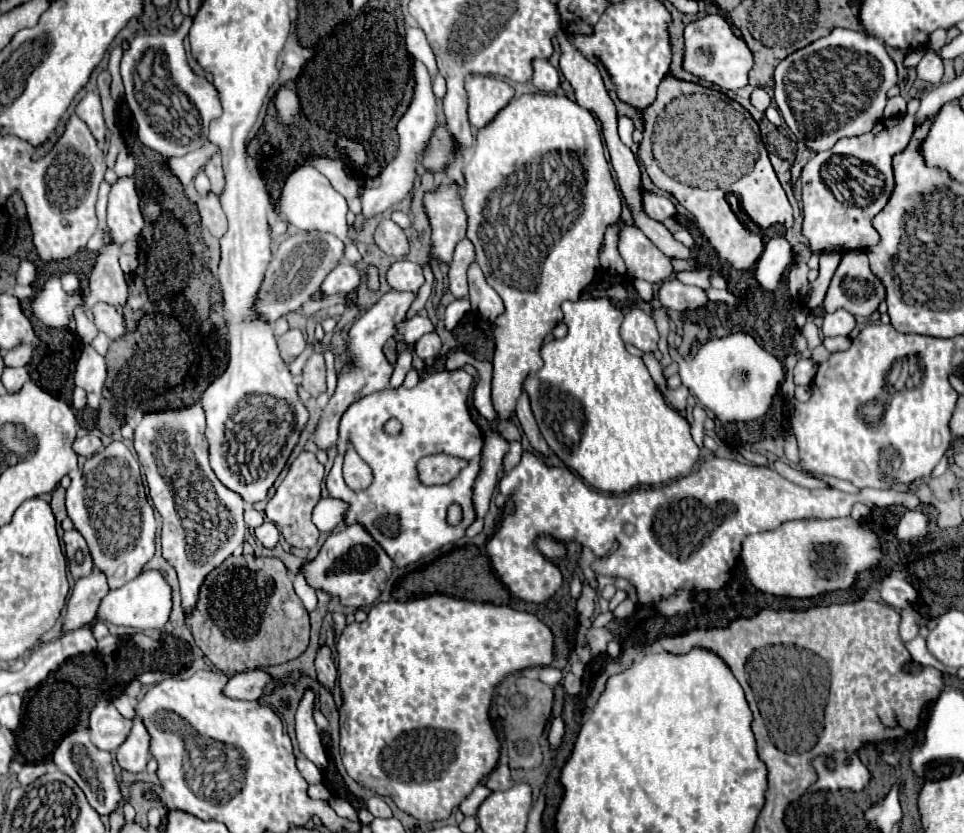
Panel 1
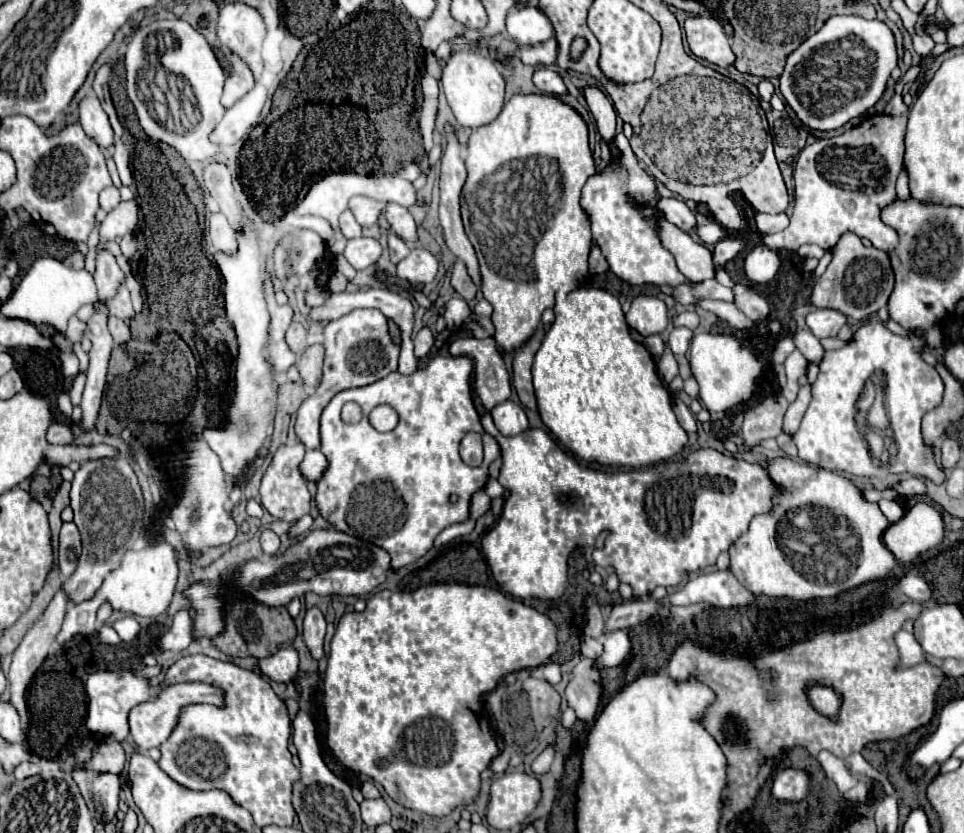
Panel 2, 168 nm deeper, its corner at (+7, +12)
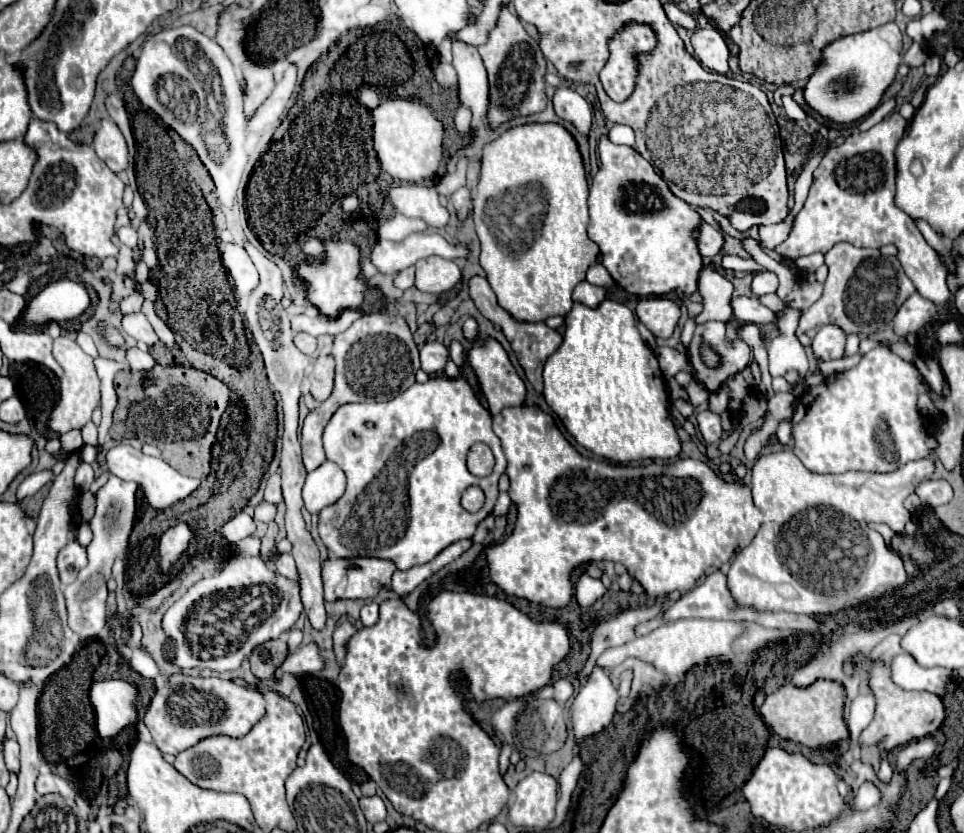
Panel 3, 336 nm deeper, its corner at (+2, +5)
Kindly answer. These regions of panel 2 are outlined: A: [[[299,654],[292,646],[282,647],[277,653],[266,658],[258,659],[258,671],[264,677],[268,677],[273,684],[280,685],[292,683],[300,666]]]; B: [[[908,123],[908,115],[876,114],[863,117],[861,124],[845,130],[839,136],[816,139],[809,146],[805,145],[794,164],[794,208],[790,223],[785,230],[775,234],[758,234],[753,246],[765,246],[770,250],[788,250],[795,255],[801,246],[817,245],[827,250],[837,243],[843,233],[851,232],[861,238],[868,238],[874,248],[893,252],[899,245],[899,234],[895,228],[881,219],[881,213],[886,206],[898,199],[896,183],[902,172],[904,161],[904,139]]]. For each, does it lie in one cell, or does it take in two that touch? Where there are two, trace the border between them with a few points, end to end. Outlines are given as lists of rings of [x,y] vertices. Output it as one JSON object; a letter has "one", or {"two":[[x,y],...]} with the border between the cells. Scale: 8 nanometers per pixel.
{"A":"one","B":"one"}

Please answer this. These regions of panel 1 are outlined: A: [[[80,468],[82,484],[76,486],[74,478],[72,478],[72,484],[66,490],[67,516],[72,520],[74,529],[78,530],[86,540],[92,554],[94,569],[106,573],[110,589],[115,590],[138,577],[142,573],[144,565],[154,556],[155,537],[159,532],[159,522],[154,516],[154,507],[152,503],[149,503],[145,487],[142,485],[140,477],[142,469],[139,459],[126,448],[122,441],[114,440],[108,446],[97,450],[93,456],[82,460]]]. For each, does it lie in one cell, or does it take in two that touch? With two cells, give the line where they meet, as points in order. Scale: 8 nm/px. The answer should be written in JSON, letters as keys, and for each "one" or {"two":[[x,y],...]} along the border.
{"A":"one"}

